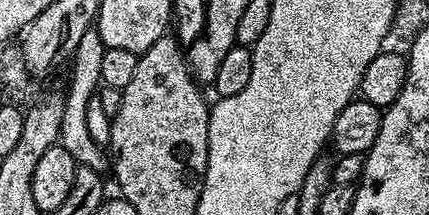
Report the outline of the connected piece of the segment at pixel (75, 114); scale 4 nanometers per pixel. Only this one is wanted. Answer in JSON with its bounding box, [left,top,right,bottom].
[59,28,111,174]

